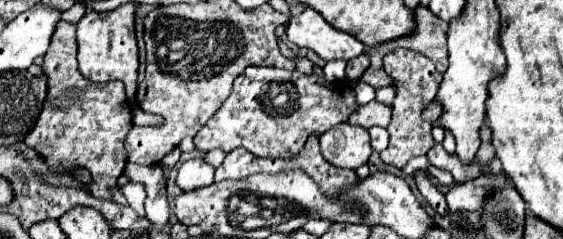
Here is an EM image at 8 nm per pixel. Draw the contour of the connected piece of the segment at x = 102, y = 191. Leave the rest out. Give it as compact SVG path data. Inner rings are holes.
M65 21L55 25L49 49L43 59L47 97L33 129L25 135L23 143L33 147L49 167L55 167L61 173L71 175L75 167L87 169L91 173L91 183L85 185L85 191L99 199L111 199L111 189L117 185L117 177L125 171L127 163L123 139L133 127L125 85L121 81L91 83L79 73L75 25Z

